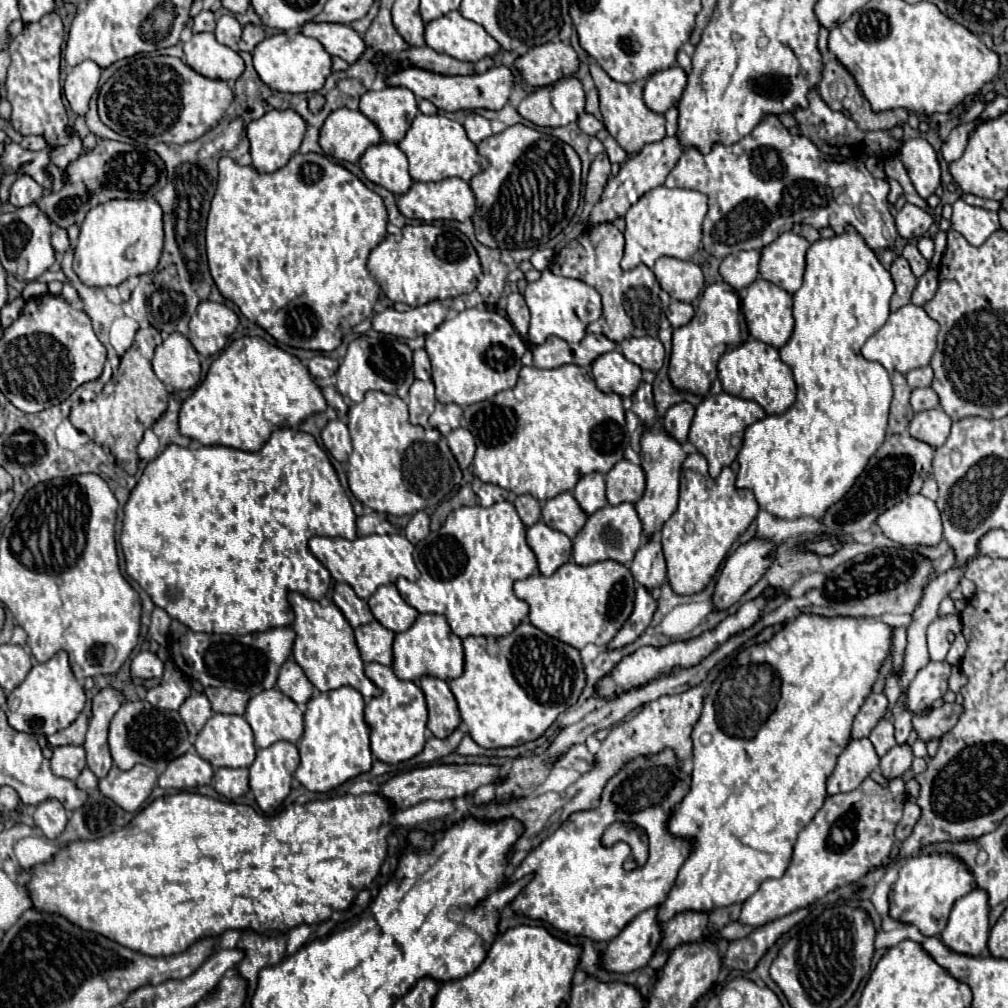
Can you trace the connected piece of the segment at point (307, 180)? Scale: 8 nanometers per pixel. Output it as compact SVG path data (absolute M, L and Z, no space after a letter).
M295 154L283 168L279 168L273 174L259 174L251 166L237 166L231 158L223 156L219 160L219 182L217 182L217 192L211 200L211 210L207 218L207 258L209 258L209 268L211 276L223 294L223 298L235 302L239 310L255 324L259 324L265 332L269 332L279 344L291 346L291 348L301 348L301 350L317 350L317 352L331 352L335 350L343 336L351 332L353 326L357 326L361 320L369 318L373 314L373 304L377 302L379 296L379 284L377 280L369 274L367 270L367 256L369 252L383 242L387 236L387 210L379 194L369 190L357 176L353 176L347 168L327 160L325 156L319 154Z

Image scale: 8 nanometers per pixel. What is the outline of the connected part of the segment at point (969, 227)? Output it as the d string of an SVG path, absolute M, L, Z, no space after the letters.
M963 200L953 202L951 228L965 236L965 240L973 246L981 246L993 232L1001 228L997 212L971 206Z

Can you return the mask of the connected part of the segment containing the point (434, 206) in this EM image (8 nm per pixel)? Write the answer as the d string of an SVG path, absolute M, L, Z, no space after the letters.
M449 178L449 180L439 180L439 182L413 182L411 188L397 196L397 208L403 216L407 218L417 218L417 220L467 220L475 212L475 196L469 188L467 182L461 178Z

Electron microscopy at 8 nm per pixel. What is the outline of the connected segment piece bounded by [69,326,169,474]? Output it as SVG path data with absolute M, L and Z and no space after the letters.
M149 326L149 328L141 328L137 330L135 336L135 344L121 356L121 364L119 364L119 372L117 372L117 380L113 384L113 388L105 388L95 400L91 402L79 402L71 408L71 424L85 432L95 444L99 446L109 446L111 454L117 458L117 464L127 472L127 474L135 474L137 472L137 444L143 438L143 430L151 428L155 424L155 420L161 418L161 414L167 408L167 390L165 384L155 376L153 368L151 368L151 358L155 352L155 346L161 344L161 336L159 332Z

